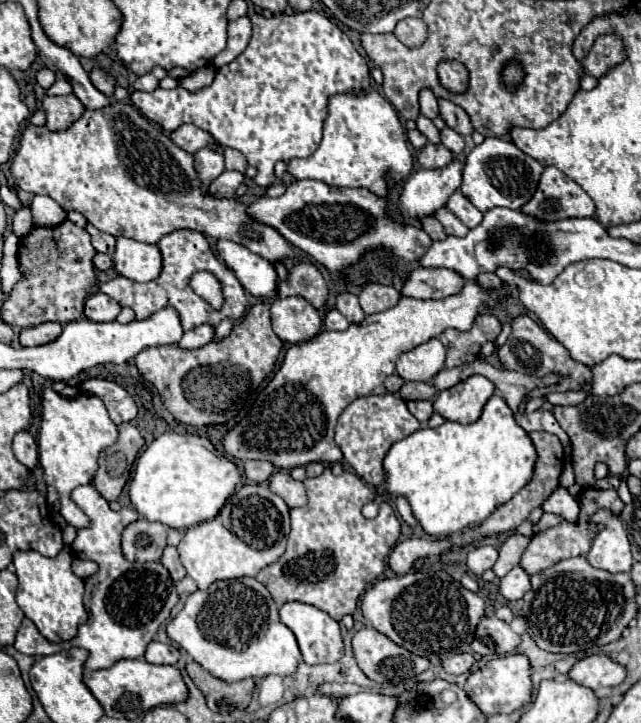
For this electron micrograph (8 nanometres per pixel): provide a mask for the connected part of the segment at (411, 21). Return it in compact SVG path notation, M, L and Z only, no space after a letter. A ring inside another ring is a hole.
M403 18L399 20L399 24L395 26L393 34L409 48L417 48L423 44L423 40L427 38L427 28L425 22L421 18Z

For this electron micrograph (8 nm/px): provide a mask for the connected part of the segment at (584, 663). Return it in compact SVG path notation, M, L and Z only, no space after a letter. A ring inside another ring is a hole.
M587 656L579 660L571 670L569 678L585 688L597 690L601 686L619 686L623 682L623 672L625 668L611 660L609 656Z

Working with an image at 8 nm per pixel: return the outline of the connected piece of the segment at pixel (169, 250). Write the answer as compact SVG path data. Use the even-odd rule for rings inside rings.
M175 230L171 234L165 234L159 242L157 248L163 256L163 268L157 280L151 280L147 284L139 284L139 282L131 282L131 280L107 280L107 282L99 282L97 290L115 298L121 306L127 306L135 312L137 320L145 320L151 314L155 314L157 310L163 308L173 308L181 320L183 330L193 330L201 324L209 324L209 326L217 326L221 320L231 318L231 320L241 320L245 316L247 310L247 296L245 290L241 286L241 282L235 278L235 274L211 252L211 246L207 242L207 238L201 232L195 230ZM207 270L211 274L217 276L217 280L221 282L221 290L223 290L223 308L221 310L213 310L201 296L195 294L195 290L189 286L189 280L195 272Z

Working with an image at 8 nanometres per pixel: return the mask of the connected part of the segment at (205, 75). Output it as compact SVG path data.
M207 66L207 68L195 70L195 72L191 72L189 76L181 78L179 84L181 84L185 90L189 90L189 92L197 92L197 90L209 86L209 84L213 82L213 78L215 78L215 68L213 68L213 66Z

